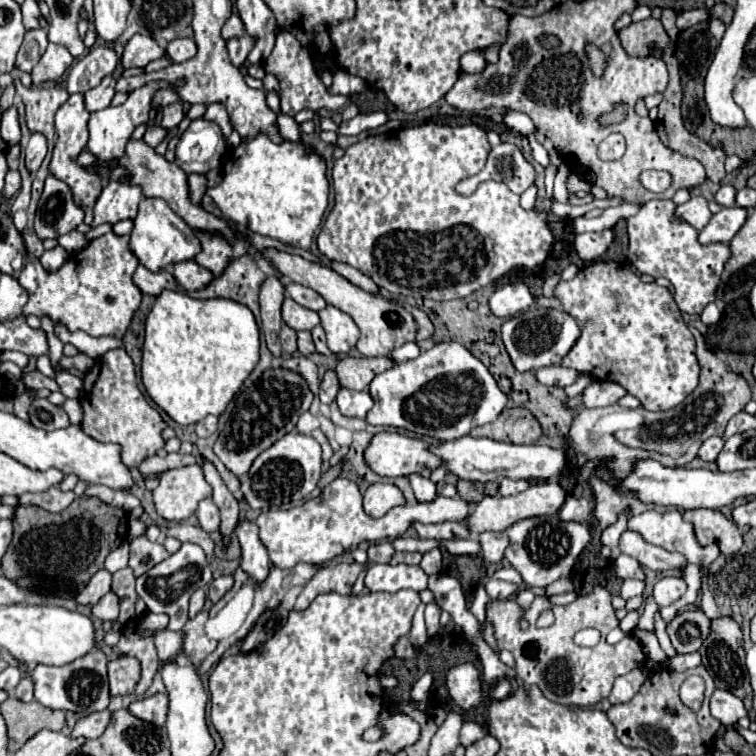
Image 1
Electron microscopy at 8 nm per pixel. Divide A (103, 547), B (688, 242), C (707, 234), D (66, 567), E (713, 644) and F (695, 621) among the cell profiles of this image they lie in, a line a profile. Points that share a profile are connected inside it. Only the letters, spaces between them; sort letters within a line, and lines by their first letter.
A D
B
C
E
F

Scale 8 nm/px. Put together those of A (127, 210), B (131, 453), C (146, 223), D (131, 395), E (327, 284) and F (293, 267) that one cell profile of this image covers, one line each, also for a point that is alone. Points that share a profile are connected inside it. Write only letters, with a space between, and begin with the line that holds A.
A
B D
C
E F

